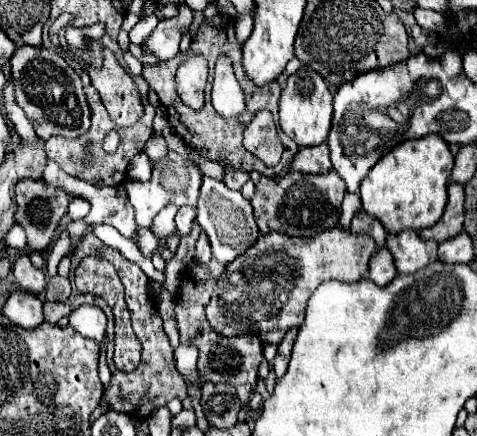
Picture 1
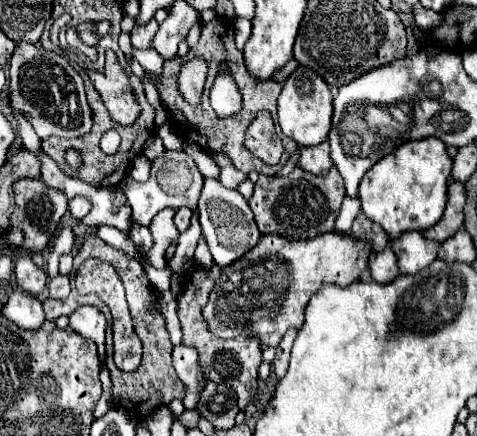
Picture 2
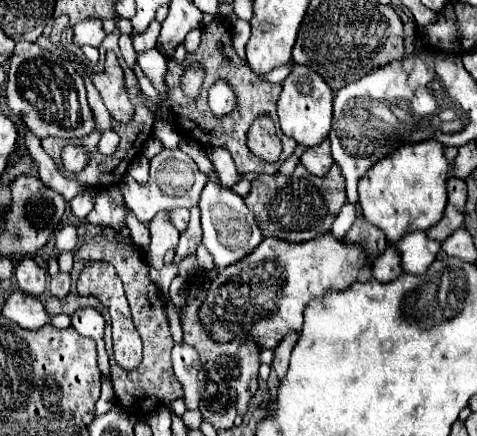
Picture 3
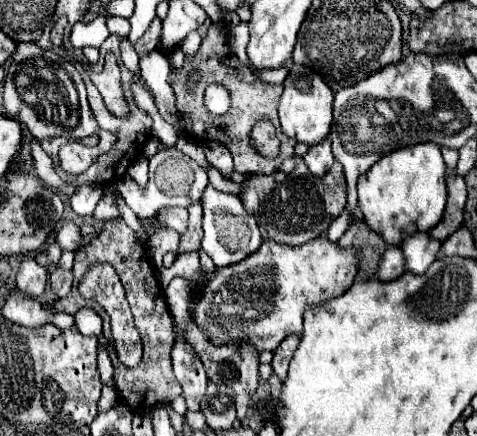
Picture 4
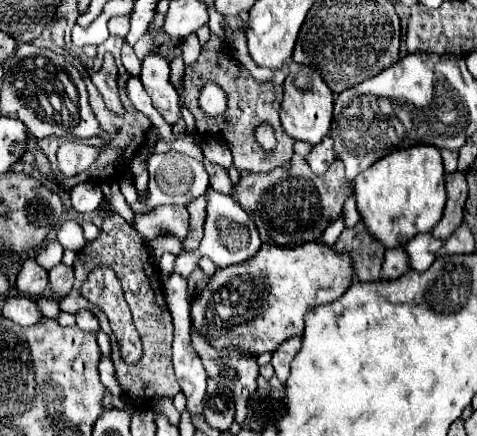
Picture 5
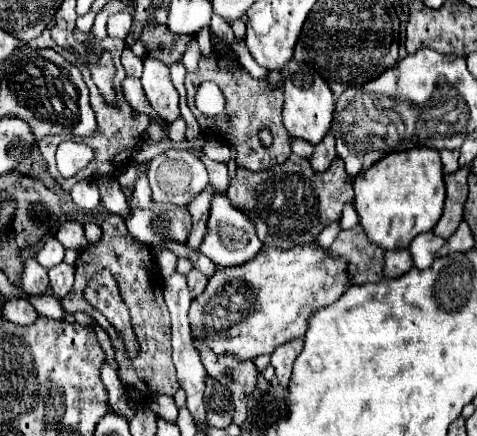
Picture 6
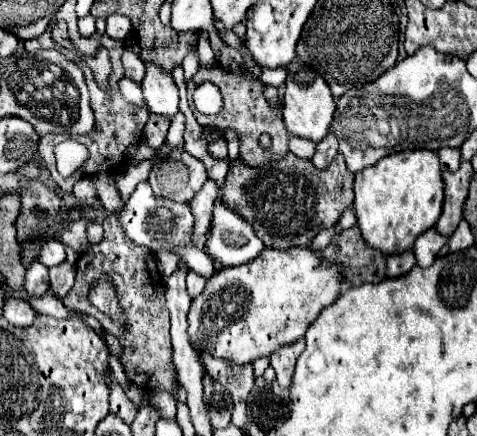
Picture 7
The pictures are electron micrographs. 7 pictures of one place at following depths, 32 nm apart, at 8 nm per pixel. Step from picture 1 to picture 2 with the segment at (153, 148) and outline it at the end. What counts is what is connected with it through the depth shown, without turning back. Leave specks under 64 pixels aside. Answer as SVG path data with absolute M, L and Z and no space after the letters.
M154 134L146 140L146 144L144 144L144 156L148 158L148 160L154 160L156 156L160 156L164 152L164 146L162 146L162 140L160 138L156 138Z

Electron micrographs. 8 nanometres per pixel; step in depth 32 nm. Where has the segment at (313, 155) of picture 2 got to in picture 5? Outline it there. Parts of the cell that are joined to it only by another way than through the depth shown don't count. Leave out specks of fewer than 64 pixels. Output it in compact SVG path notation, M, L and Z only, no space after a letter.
M328 134L328 136L324 136L324 140L322 140L320 144L316 144L316 146L312 148L312 152L306 156L306 162L310 164L310 168L312 168L314 174L324 174L324 172L328 170L328 166L332 164L332 160L334 160L334 148L332 148L332 144L334 144L334 140L332 140L330 134Z

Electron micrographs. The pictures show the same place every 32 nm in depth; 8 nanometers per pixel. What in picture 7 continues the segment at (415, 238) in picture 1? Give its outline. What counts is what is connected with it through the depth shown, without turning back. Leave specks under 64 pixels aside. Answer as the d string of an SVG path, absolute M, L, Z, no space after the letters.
M430 228L426 232L422 232L418 238L416 238L416 244L414 244L414 254L416 254L416 260L418 260L418 266L422 268L428 268L430 264L434 264L436 260L436 254L440 252L440 248L444 248L448 242L448 236L440 234L436 228Z

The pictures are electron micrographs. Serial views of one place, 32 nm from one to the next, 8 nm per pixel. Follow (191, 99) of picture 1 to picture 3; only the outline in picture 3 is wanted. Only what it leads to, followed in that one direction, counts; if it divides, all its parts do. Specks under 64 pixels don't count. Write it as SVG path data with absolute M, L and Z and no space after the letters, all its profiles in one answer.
M192 64L192 66L186 70L184 78L182 78L184 90L186 90L186 94L188 94L190 98L196 98L196 94L198 94L198 90L200 90L202 80L204 80L204 70L202 70L200 66Z

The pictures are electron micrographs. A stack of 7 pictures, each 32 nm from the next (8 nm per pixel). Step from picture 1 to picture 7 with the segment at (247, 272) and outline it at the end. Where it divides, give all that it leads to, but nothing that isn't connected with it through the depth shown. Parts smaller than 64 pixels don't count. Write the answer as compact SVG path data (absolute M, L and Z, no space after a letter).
M266 248L256 260L244 266L222 268L212 278L208 278L202 294L192 300L188 312L188 338L198 352L228 360L234 366L252 364L256 358L270 356L280 346L304 338L304 332L308 330L312 320L316 320L320 310L324 306L330 306L340 296L340 288L342 280L338 274L338 266L324 264L320 260L320 252L312 252L310 248Z

